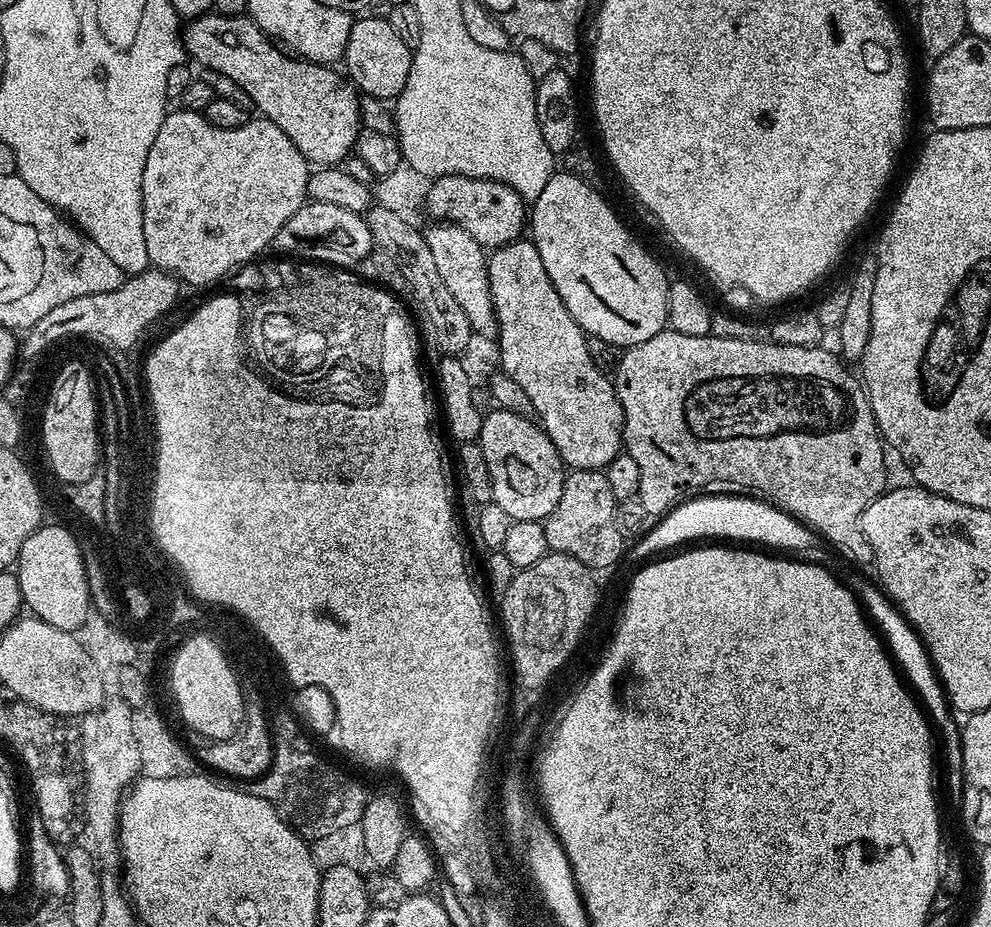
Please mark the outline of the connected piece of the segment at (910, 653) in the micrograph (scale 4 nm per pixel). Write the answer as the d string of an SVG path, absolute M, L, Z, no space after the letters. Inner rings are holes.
M875 583L872 584L866 585L858 592L859 599L862 601L871 623L875 625L879 635L886 641L886 647L893 661L898 665L903 679L910 685L911 691L922 701L931 723L935 725L938 732L938 727L940 727L942 735L955 737L958 732L958 724L952 721L953 713L950 711L948 698L944 695L944 685L941 684L940 678L936 674L936 665L933 664L928 649L924 647L923 640L916 635L916 629L904 619L899 607L893 604Z

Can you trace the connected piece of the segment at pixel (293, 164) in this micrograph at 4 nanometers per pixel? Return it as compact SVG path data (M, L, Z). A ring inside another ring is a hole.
M172 110L167 113L158 130L158 138L154 138L154 146L150 146L150 154L146 154L146 170L142 170L142 234L146 234L146 254L149 265L161 272L169 272L185 285L193 284L200 288L203 284L212 284L224 275L235 273L241 266L255 261L256 256L272 239L279 237L279 230L291 218L299 207L308 200L308 177L310 161L274 126L274 122L263 118L249 118L237 129L219 129L205 119L201 113L187 110Z

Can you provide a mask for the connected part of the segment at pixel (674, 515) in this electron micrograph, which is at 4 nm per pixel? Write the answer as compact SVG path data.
M725 494L702 496L679 504L673 512L653 523L651 530L627 549L626 560L633 564L635 573L645 573L648 567L662 563L659 557L652 555L664 550L674 550L678 557L693 557L695 552L744 552L744 556L764 556L764 560L780 560L780 564L820 568L824 576L841 580L841 573L828 561L827 554L820 547L821 541L812 529L805 528L787 512L781 512L760 498Z

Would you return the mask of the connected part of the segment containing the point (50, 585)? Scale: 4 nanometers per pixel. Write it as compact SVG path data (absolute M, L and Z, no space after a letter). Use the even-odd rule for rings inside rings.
M48 524L37 528L26 542L22 542L20 557L14 565L16 581L20 583L20 599L33 617L58 630L79 633L88 620L90 599L87 572L84 569L81 541L72 537L68 528L60 524Z

